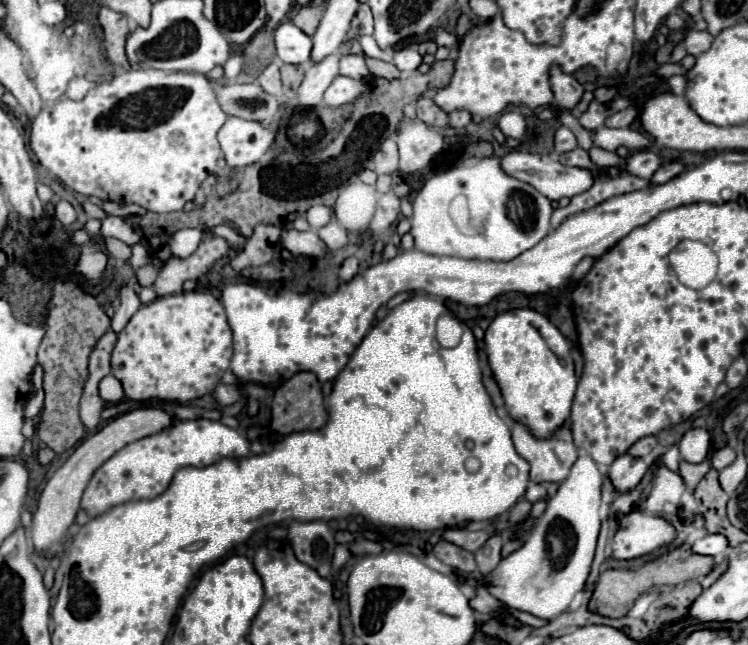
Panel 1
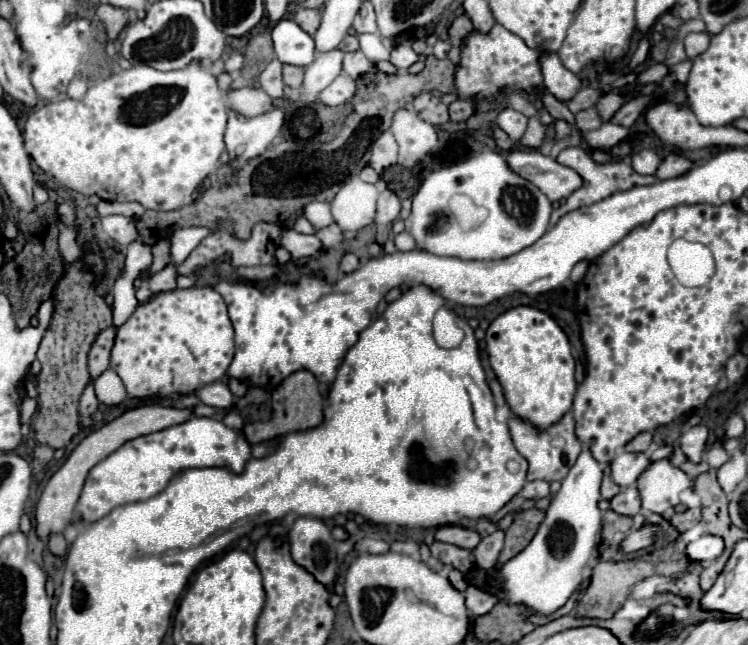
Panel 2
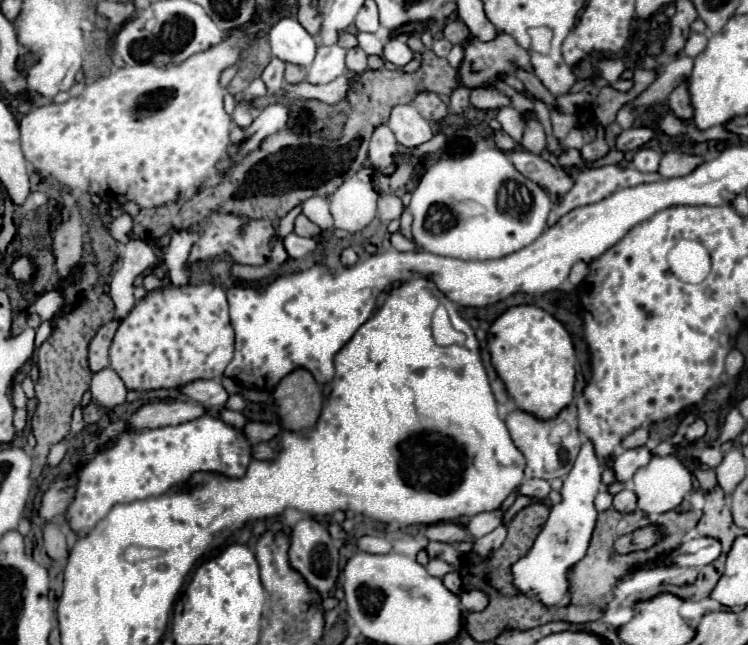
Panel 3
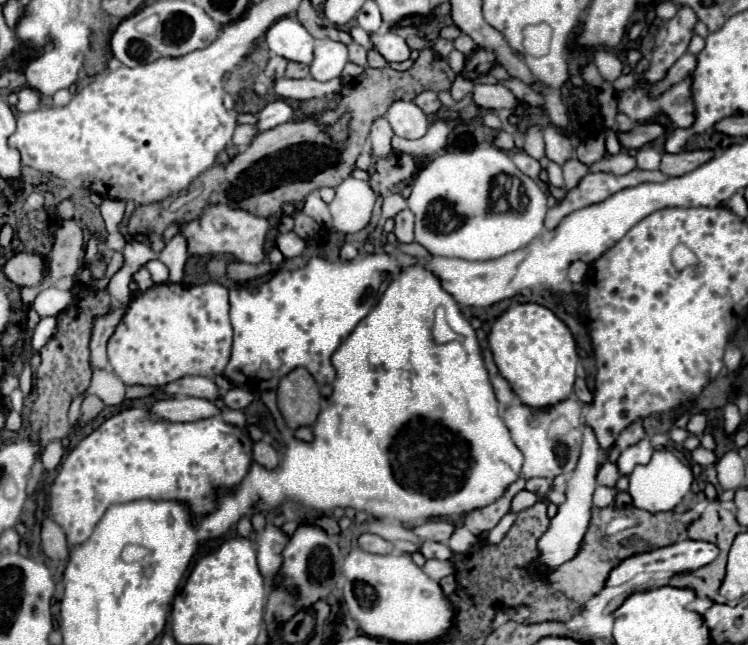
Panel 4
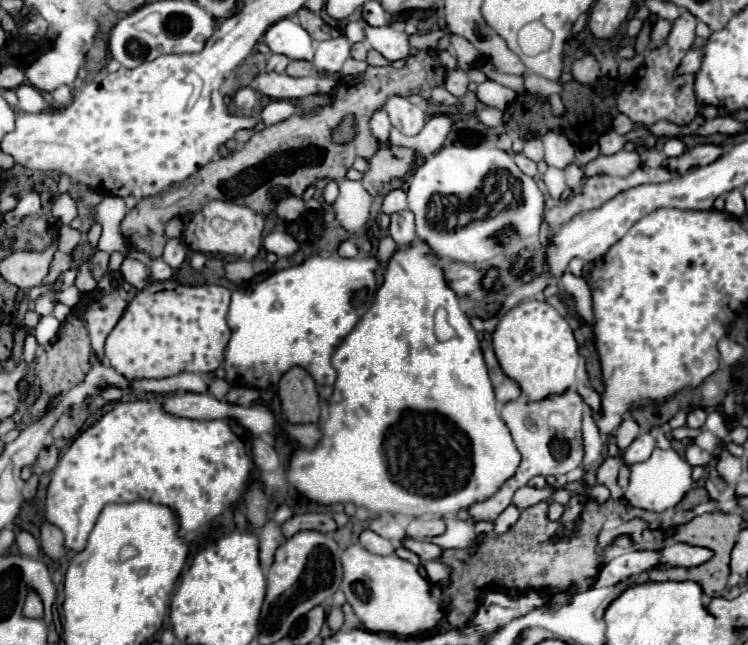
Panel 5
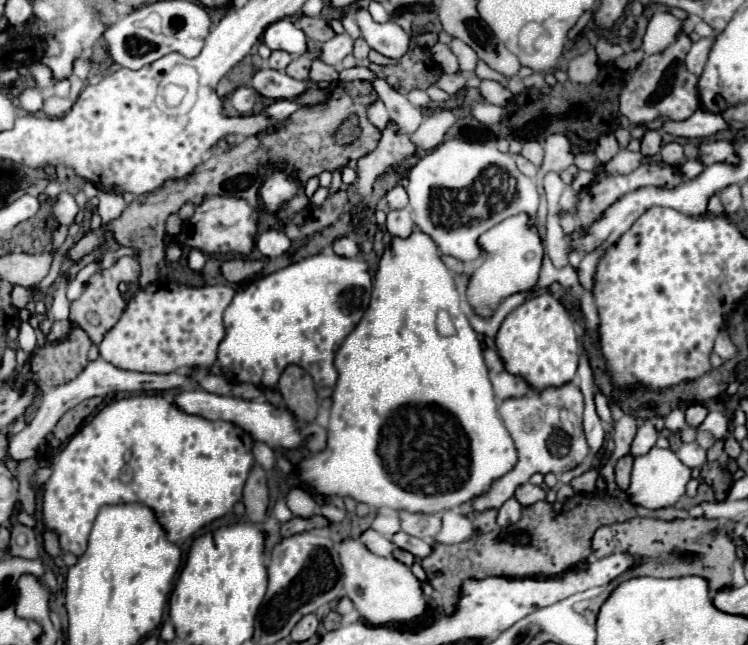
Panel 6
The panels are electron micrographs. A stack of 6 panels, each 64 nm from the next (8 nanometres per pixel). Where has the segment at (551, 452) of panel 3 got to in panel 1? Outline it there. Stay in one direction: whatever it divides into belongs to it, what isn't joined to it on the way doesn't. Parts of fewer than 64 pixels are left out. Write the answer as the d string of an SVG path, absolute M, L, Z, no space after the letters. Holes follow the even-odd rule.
M516 422L512 428L512 440L516 452L530 464L530 480L536 484L560 484L568 476L572 464L578 458L576 446L572 442L570 422L566 422L560 430L554 432L552 438L546 440L532 436L528 428Z

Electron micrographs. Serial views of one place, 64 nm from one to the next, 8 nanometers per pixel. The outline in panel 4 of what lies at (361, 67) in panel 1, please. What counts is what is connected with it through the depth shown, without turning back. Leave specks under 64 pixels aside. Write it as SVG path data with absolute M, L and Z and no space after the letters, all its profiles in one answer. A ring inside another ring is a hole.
M350 44L348 46L348 52L350 52L350 62L354 62L354 64L358 64L362 68L368 66L366 64L366 50L360 44Z

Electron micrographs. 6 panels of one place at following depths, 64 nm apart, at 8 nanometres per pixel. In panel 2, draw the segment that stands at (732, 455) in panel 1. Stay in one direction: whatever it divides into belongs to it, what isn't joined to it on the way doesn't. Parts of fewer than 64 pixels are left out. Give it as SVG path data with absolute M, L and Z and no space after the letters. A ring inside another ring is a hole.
M716 444L714 448L710 448L706 454L704 454L704 460L712 466L712 468L720 468L722 464L726 464L730 458L730 452L726 452L720 444Z

